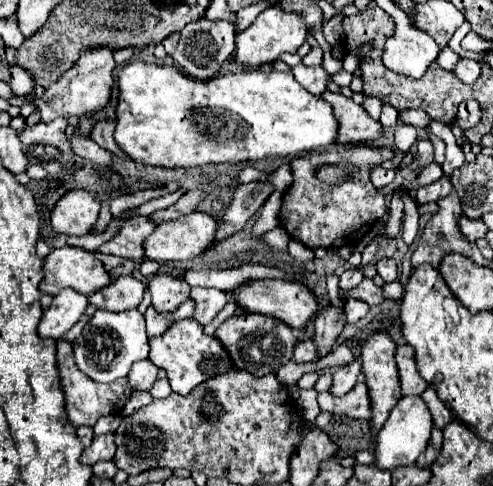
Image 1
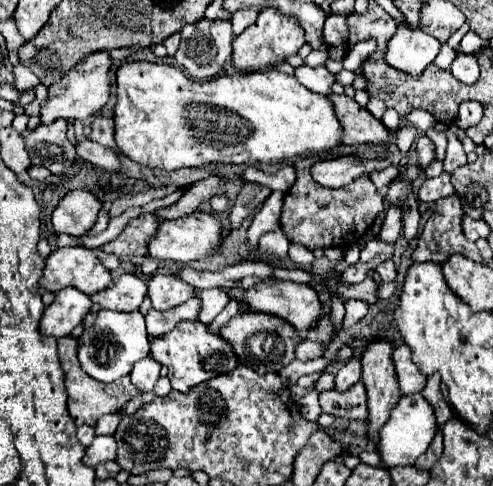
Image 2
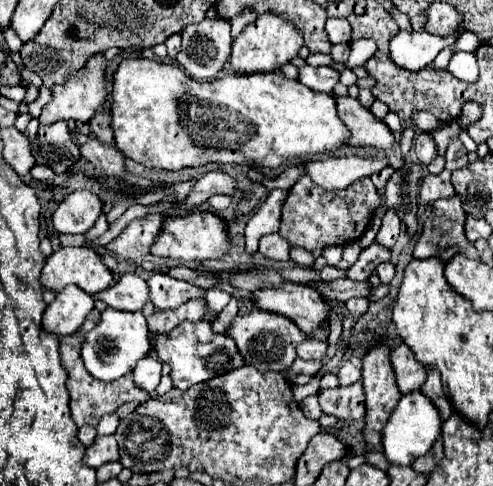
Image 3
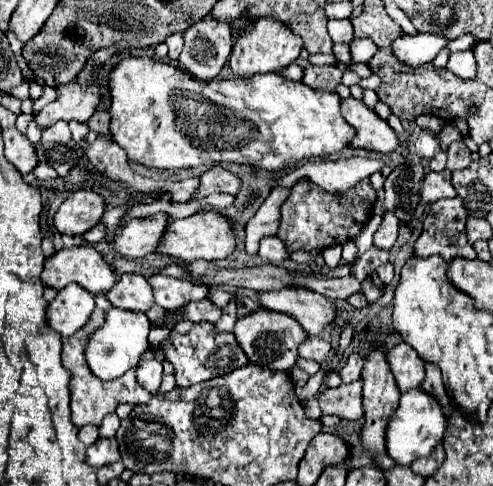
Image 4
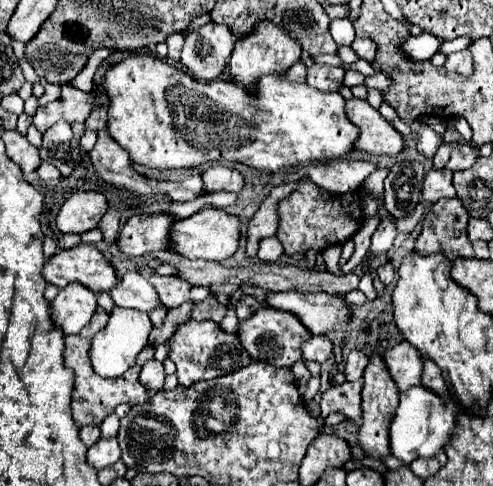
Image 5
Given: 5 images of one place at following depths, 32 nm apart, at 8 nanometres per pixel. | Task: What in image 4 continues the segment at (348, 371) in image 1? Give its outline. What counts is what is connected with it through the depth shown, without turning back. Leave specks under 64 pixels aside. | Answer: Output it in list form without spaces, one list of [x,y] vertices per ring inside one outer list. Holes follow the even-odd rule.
[[[356,352],[348,356],[346,364],[340,368],[340,376],[342,376],[342,384],[350,384],[360,380],[362,376],[362,368],[364,368],[364,358],[358,356]]]

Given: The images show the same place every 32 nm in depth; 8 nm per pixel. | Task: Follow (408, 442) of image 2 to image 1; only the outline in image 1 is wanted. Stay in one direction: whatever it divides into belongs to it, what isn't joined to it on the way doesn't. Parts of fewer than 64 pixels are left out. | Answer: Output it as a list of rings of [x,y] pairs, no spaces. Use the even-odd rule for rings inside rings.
[[[404,396],[392,408],[386,424],[380,428],[374,440],[374,466],[380,470],[392,470],[398,466],[410,466],[426,450],[430,442],[432,416],[420,396]]]

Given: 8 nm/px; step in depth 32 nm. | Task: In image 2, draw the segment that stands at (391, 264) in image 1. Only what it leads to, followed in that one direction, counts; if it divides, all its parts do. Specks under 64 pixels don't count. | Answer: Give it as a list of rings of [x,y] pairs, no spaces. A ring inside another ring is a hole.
[[[384,260],[384,262],[380,262],[378,268],[376,268],[376,272],[380,274],[382,282],[392,282],[392,280],[396,278],[396,266],[394,266],[392,260]]]

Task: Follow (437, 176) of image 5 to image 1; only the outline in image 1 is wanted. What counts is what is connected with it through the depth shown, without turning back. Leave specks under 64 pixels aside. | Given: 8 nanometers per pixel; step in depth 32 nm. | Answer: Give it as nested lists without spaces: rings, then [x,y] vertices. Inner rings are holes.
[[[442,176],[438,182],[430,184],[430,186],[420,186],[416,190],[416,204],[422,206],[422,204],[428,204],[428,202],[438,202],[440,198],[444,198],[448,192],[452,190],[452,184],[446,176]]]

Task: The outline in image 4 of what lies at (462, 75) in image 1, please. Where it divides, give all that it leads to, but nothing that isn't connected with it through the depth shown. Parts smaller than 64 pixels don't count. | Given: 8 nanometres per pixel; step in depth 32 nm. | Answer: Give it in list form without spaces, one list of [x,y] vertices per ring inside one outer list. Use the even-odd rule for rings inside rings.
[[[470,50],[450,54],[450,60],[448,60],[448,66],[446,68],[452,74],[456,74],[458,78],[472,80],[476,76],[476,60],[474,60],[474,54]]]

